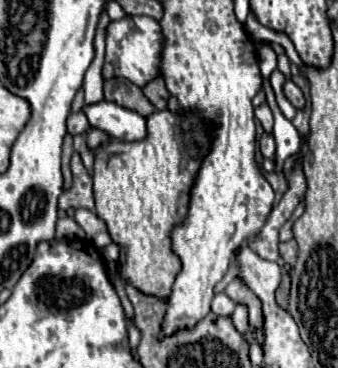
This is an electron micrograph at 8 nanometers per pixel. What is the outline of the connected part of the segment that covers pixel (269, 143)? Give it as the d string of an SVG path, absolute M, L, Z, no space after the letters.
M265 133L265 135L261 137L261 141L259 141L259 147L261 147L263 157L267 157L267 159L275 159L275 141L273 141L271 135Z

